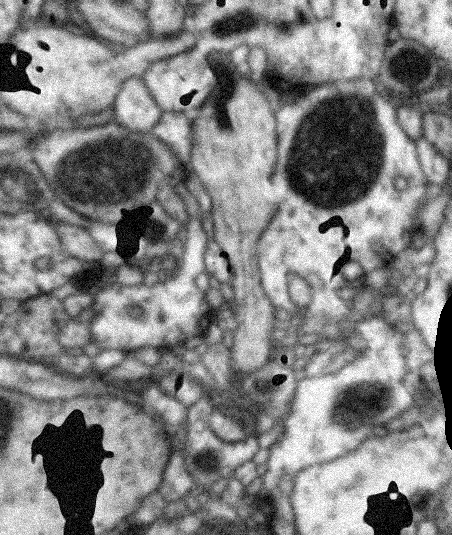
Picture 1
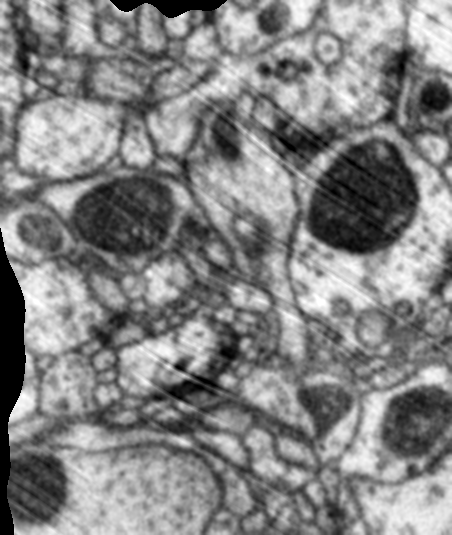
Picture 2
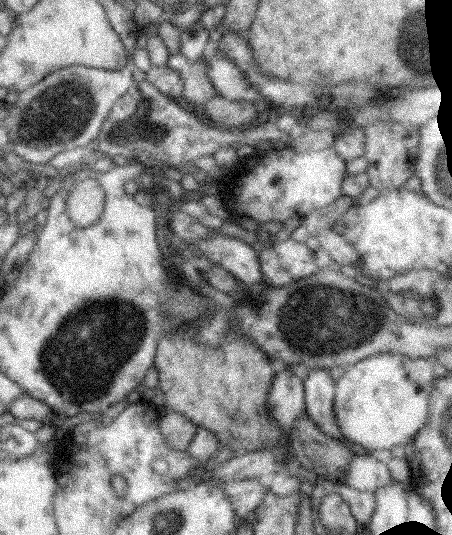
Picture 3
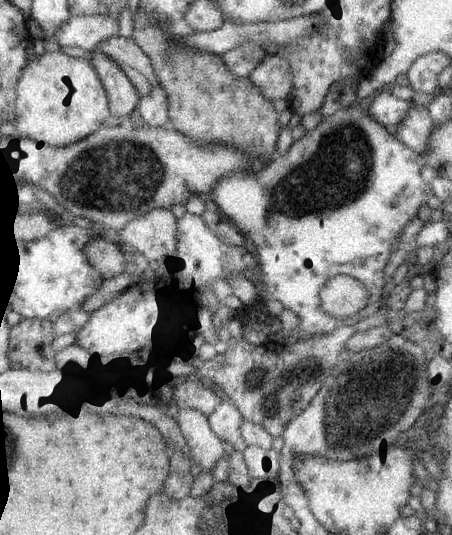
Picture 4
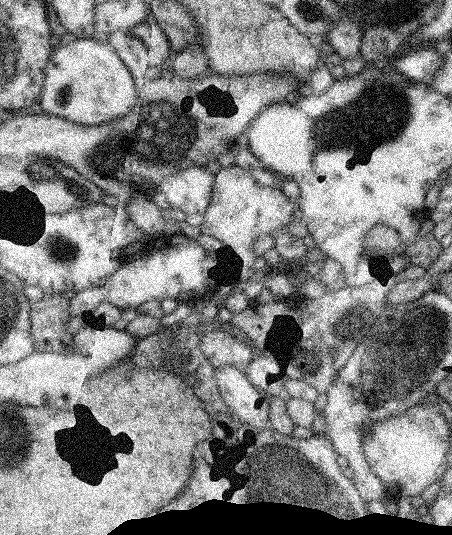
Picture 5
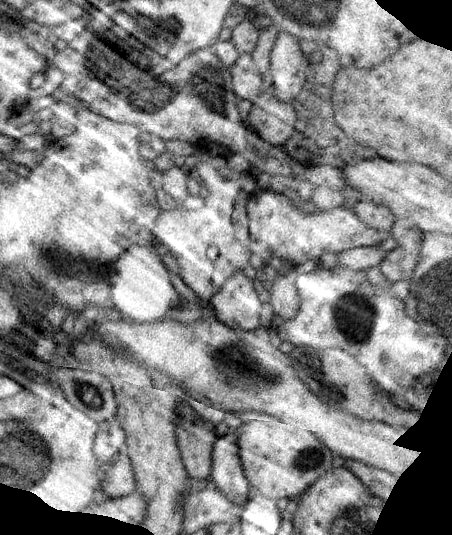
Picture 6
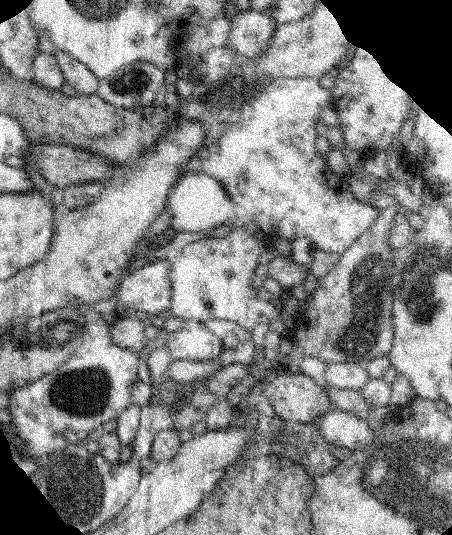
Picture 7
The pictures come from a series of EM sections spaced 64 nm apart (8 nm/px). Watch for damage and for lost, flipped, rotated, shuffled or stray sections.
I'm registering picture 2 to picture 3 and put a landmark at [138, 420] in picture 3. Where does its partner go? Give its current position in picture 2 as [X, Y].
[308, 123]

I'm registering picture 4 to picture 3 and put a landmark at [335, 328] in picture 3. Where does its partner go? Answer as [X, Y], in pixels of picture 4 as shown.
[108, 167]

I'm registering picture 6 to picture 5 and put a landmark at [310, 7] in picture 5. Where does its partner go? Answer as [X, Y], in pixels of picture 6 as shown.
[89, 397]

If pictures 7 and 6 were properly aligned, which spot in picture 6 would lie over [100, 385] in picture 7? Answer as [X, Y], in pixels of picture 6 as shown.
[341, 303]

